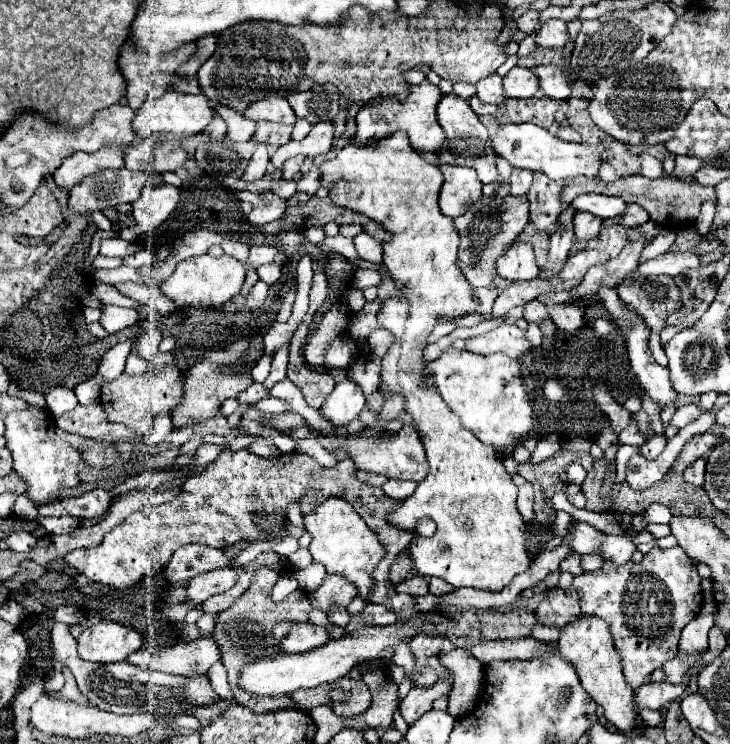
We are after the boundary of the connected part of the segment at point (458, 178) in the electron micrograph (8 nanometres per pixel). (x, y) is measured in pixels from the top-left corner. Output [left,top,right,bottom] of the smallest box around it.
[439,164,483,218]

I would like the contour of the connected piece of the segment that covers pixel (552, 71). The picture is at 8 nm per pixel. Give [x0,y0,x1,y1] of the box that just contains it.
[535,66,571,100]

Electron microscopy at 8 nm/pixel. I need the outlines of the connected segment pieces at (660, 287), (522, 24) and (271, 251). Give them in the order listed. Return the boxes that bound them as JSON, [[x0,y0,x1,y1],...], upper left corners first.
[[617,276,681,334],[519,10,539,34],[249,246,279,268]]

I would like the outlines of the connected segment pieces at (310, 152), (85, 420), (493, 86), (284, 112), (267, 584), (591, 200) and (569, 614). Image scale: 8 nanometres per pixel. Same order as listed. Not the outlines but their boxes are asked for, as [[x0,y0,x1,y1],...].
[[273,122,333,168],[55,404,139,442],[477,74,505,104],[243,94,297,124],[213,568,311,712],[571,194,625,220],[537,546,701,690]]

